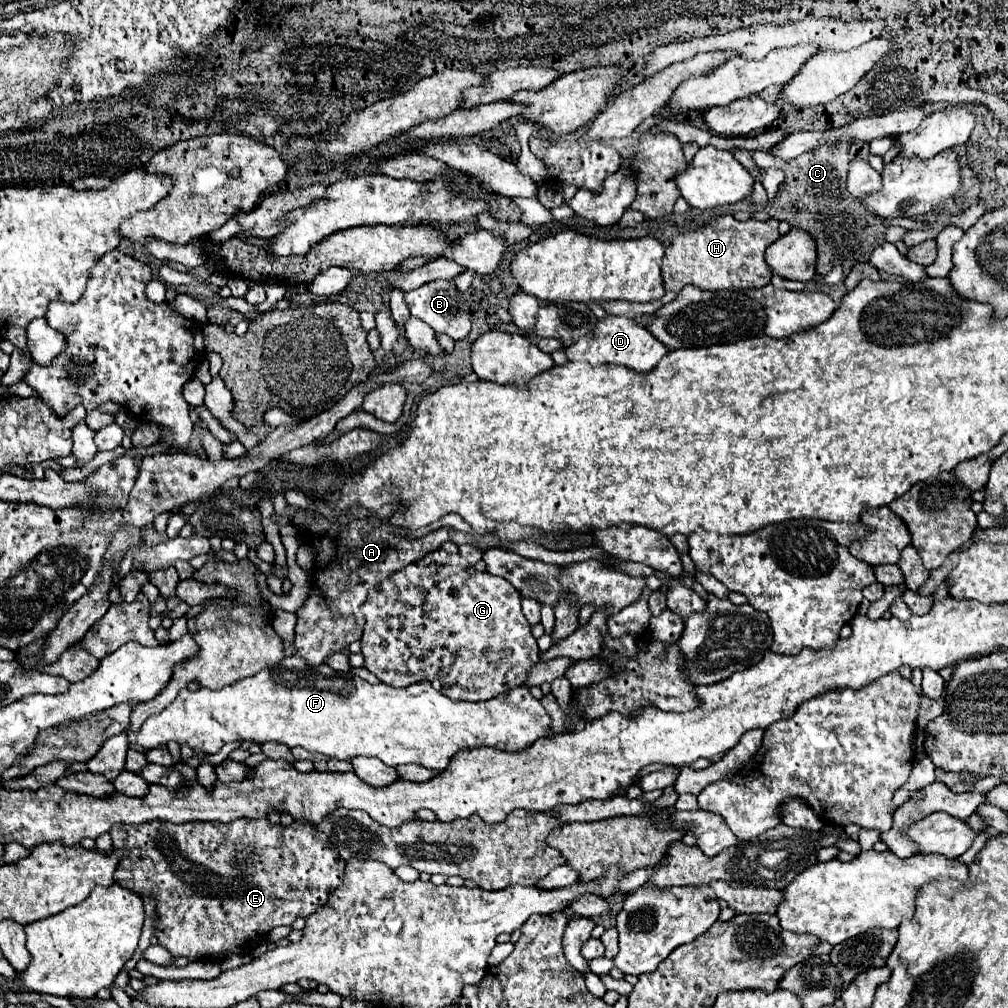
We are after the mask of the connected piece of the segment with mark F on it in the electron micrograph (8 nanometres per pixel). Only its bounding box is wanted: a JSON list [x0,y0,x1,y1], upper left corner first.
[87,654,551,772]

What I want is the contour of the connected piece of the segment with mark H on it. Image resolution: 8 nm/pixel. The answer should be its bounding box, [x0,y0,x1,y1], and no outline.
[601,216,781,316]

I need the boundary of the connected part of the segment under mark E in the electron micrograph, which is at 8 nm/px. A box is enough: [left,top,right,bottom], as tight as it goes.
[111,818,345,960]

